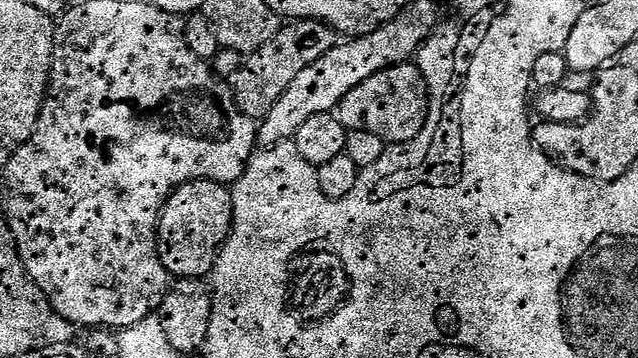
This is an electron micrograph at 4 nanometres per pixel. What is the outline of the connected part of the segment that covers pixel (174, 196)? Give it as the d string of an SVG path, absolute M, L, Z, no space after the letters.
M196 179L169 195L157 222L157 256L174 280L204 280L233 227L233 193L224 183Z

